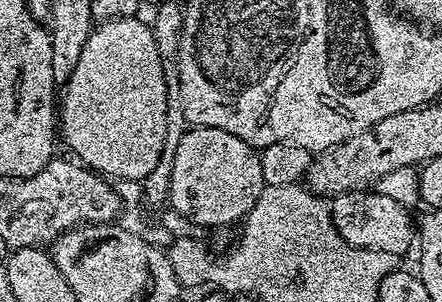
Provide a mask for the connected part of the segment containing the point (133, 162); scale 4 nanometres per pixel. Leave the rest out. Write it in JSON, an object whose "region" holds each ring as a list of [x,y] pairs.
{"region":[[[110,18],[99,23],[87,38],[80,60],[64,85],[66,93],[60,96],[61,139],[62,136],[66,139],[67,146],[75,152],[73,155],[85,167],[115,181],[144,181],[156,168],[164,150],[166,84],[163,60],[157,52],[151,25],[138,20]]]}

